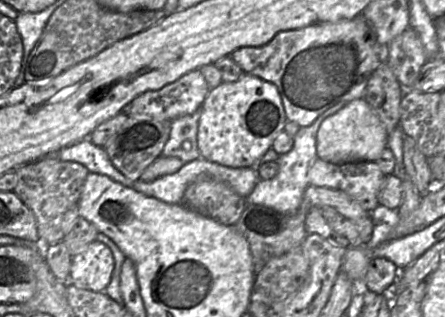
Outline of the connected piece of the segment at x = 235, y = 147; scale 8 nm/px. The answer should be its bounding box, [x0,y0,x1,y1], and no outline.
[197,73,287,168]

